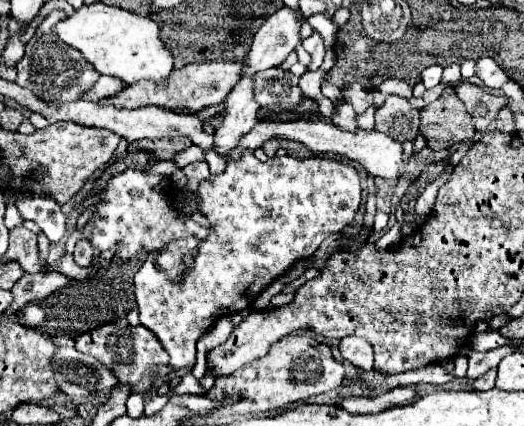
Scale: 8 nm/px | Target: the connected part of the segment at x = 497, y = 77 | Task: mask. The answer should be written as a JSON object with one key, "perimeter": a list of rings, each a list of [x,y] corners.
{"perimeter":[[[488,56],[478,60],[476,76],[480,76],[488,88],[502,88],[508,82],[508,74]]]}

